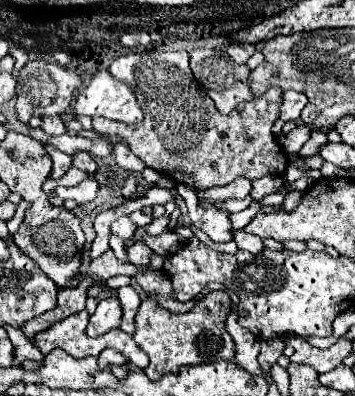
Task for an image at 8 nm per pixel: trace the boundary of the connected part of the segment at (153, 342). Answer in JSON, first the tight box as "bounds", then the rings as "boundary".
{"bounds":[135,290,235,380],"boundary":[[[217,290],[199,300],[189,312],[169,312],[159,306],[157,300],[145,298],[135,316],[135,342],[149,356],[149,366],[143,372],[151,380],[159,380],[163,374],[177,374],[181,366],[235,360],[235,344],[225,330],[225,320],[231,312],[231,298],[227,292]]]}

